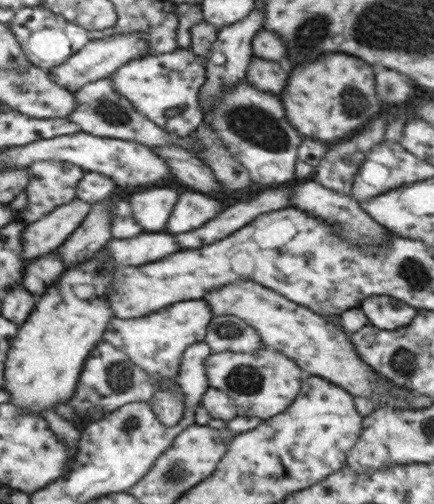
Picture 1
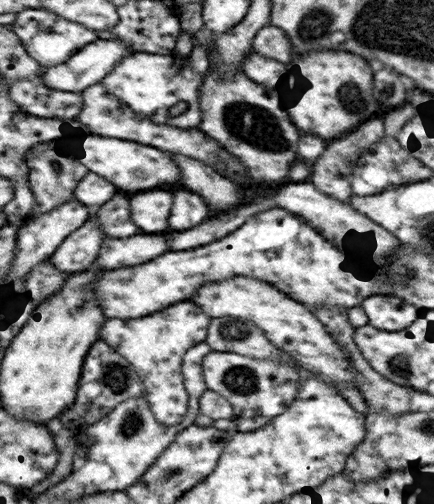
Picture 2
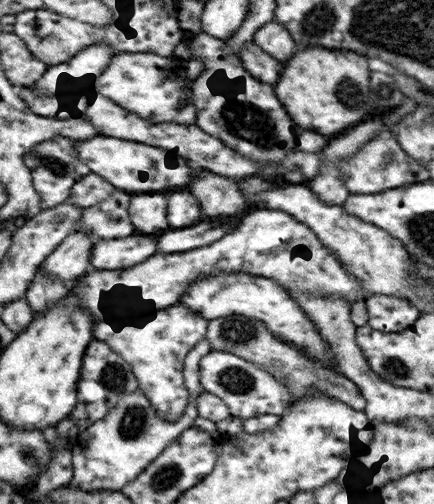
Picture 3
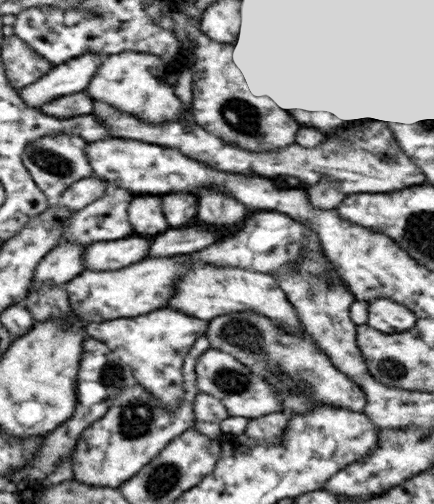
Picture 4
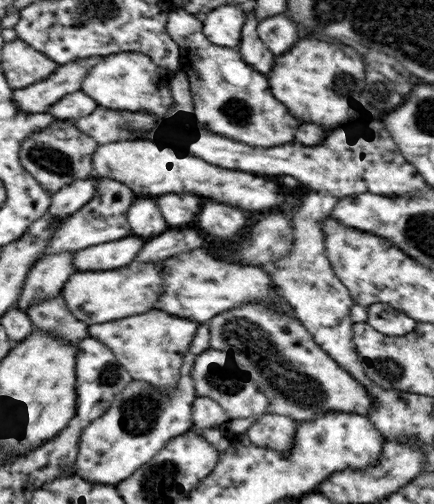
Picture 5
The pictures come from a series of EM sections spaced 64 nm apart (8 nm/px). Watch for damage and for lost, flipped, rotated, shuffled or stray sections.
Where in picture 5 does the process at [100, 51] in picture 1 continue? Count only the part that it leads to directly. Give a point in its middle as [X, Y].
[37, 98]

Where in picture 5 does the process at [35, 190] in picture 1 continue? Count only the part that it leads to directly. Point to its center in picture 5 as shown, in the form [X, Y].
[55, 157]

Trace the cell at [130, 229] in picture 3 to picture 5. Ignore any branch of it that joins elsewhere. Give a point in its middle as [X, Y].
[104, 220]

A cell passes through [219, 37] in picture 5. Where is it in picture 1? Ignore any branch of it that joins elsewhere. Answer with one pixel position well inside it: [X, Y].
[229, 0]

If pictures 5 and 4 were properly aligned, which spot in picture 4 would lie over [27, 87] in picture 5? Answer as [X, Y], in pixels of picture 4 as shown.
[27, 87]

